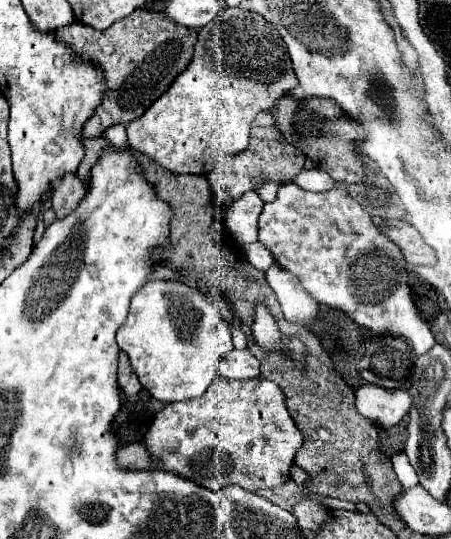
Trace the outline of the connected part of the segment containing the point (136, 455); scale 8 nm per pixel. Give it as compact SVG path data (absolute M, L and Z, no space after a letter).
M135 442L117 450L117 466L123 470L149 470L151 456L141 442Z

